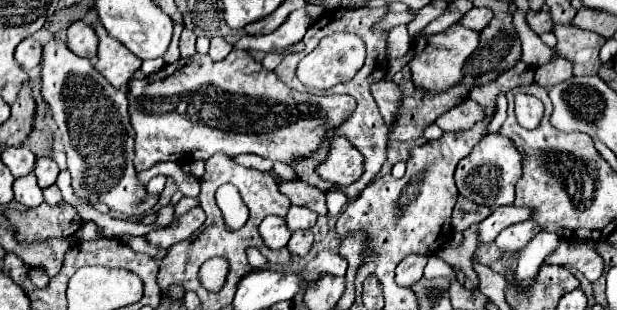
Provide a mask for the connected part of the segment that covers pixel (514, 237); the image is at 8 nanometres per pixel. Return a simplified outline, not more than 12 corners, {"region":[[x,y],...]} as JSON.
{"region":[[533,221],[503,229],[495,245],[517,253],[541,231]]}

